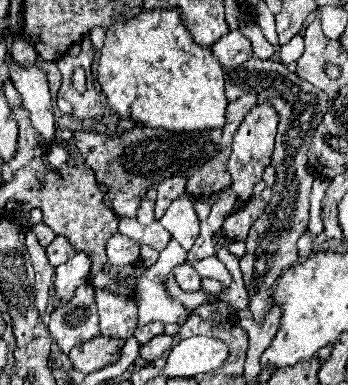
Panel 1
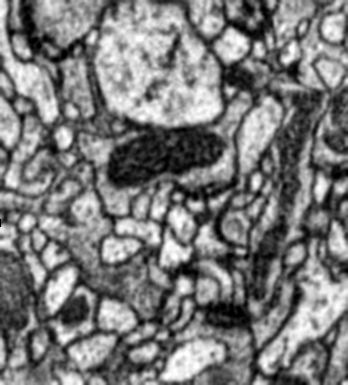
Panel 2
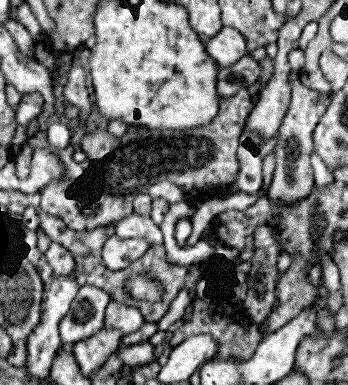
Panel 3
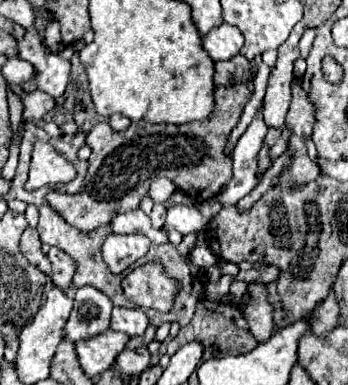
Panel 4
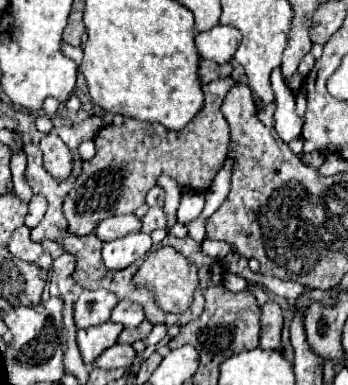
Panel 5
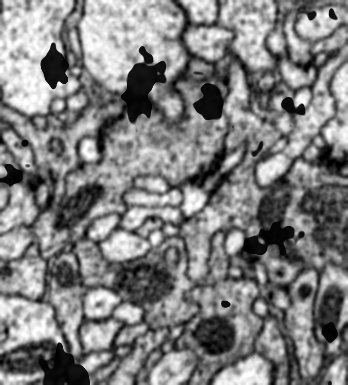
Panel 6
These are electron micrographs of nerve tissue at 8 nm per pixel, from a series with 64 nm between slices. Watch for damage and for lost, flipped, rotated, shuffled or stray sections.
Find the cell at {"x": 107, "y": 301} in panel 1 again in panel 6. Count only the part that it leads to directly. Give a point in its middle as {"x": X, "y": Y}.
{"x": 131, "y": 314}

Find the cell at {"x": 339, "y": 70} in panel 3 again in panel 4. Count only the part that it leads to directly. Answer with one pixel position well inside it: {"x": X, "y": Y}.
{"x": 333, "y": 72}

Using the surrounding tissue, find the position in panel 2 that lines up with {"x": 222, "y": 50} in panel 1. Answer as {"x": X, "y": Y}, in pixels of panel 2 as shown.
{"x": 224, "y": 48}

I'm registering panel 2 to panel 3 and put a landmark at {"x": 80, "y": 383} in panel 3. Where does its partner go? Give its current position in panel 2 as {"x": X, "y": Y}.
{"x": 76, "y": 382}

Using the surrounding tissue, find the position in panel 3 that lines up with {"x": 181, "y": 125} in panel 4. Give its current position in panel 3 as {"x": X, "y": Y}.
{"x": 180, "y": 130}

